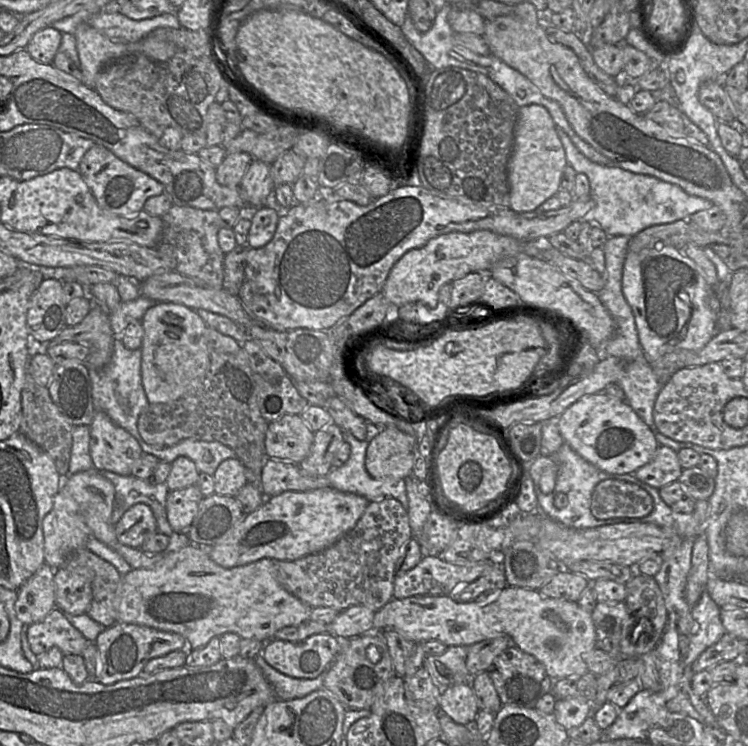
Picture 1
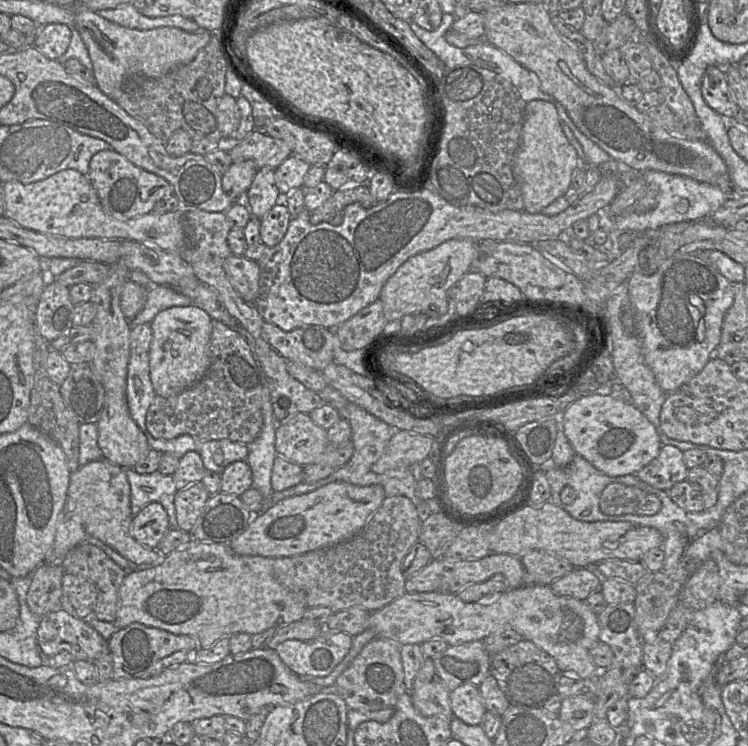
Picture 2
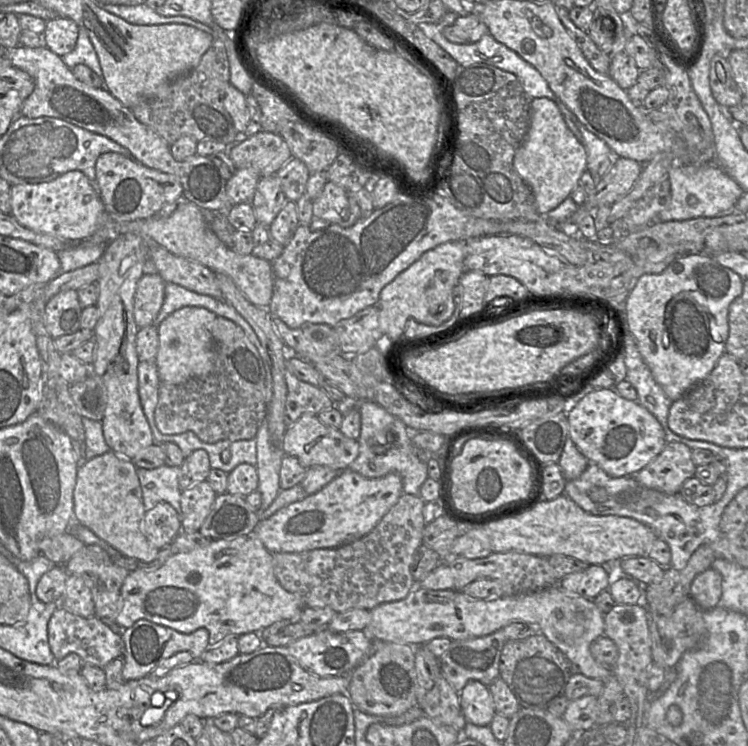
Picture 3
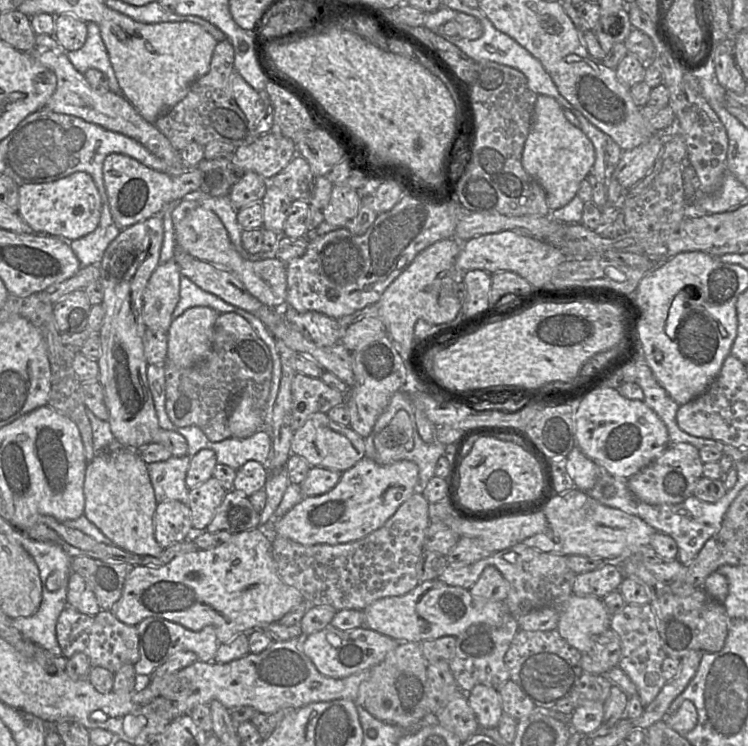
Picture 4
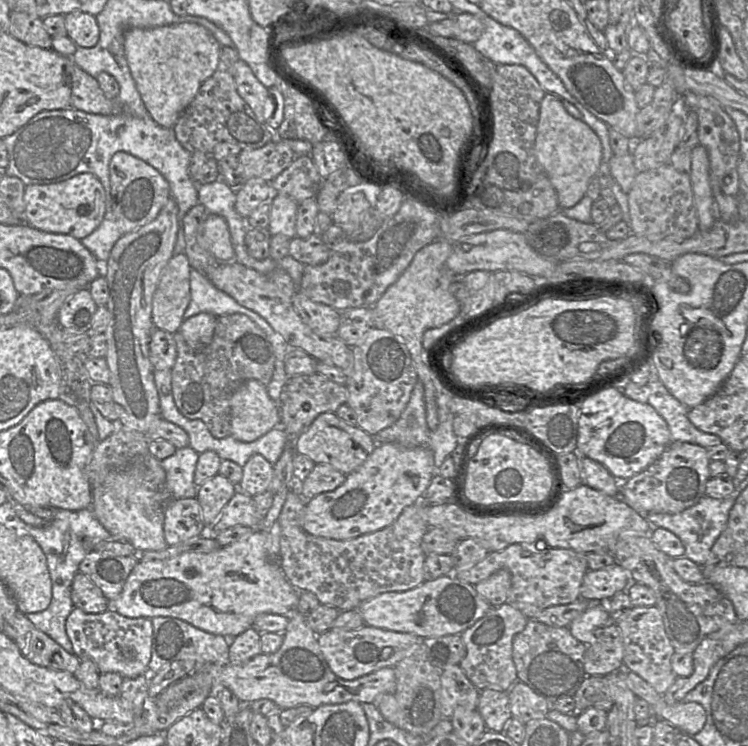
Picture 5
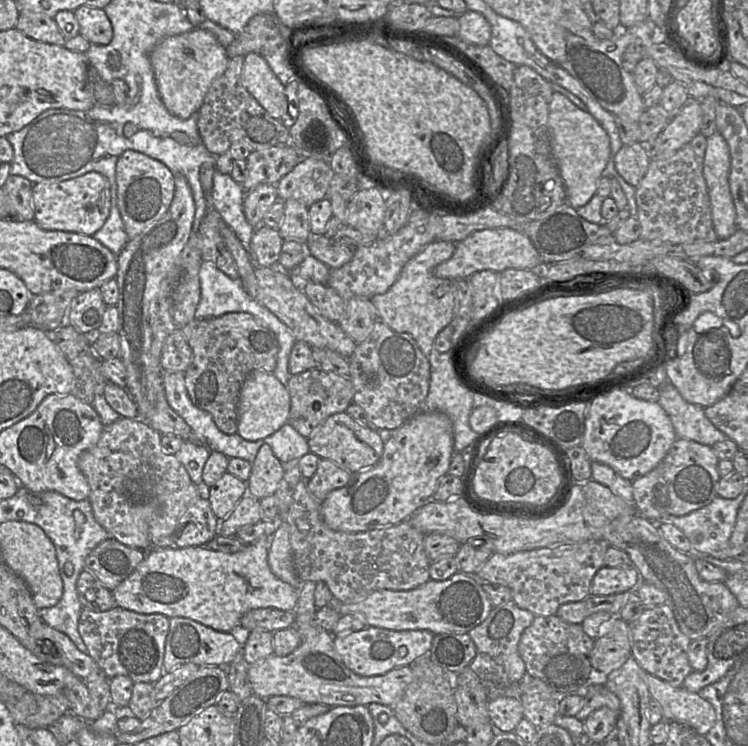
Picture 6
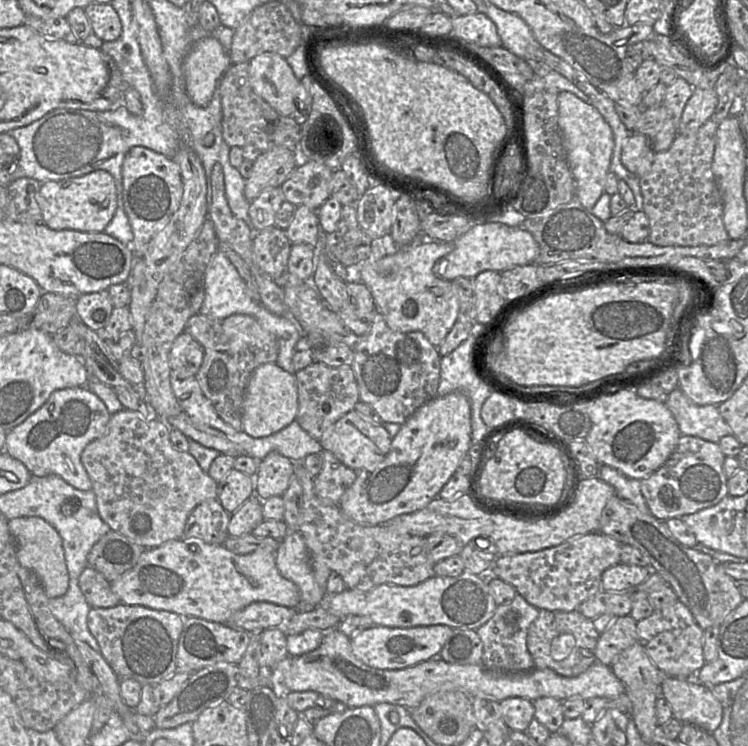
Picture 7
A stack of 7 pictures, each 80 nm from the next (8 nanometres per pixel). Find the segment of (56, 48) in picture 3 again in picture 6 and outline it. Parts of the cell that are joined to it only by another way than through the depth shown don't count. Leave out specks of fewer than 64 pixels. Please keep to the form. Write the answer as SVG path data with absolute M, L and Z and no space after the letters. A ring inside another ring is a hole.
M82 6L74 11L79 35L90 44L107 45L113 39L113 28L104 9Z

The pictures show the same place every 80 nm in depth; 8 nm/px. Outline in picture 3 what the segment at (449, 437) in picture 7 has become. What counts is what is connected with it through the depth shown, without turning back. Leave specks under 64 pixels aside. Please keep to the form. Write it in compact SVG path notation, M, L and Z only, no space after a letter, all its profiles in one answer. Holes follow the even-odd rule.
M346 469L318 492L261 520L251 534L271 553L301 553L314 549L337 548L368 534L402 494L403 484L399 474L366 478Z

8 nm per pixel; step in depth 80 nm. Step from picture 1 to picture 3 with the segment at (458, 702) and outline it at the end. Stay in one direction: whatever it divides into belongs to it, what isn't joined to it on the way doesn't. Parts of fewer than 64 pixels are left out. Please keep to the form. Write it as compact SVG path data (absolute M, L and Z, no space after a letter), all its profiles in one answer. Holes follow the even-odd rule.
M470 681L459 693L462 712L468 723L489 726L496 714L488 686Z

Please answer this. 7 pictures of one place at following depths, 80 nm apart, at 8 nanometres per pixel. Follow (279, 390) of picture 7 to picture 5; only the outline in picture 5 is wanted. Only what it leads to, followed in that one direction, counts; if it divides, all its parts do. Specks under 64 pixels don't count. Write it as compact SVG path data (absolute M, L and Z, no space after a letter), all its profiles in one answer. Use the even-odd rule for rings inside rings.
M257 380L242 384L230 400L231 436L253 442L281 422L278 402L272 400L267 386Z

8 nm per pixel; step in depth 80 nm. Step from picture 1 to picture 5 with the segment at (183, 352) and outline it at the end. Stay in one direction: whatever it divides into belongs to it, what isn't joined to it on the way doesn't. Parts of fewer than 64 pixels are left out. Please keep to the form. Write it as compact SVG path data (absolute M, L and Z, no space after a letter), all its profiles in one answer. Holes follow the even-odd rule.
M199 313L184 319L175 334L181 335L194 350L202 350L212 341L217 317L210 313Z

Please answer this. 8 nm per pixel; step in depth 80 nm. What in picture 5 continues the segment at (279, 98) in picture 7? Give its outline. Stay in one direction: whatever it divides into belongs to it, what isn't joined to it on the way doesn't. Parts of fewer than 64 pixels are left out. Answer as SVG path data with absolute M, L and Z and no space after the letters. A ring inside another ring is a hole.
M238 60L234 69L235 85L238 94L252 109L259 120L267 121L276 110L270 90L254 75L243 60Z

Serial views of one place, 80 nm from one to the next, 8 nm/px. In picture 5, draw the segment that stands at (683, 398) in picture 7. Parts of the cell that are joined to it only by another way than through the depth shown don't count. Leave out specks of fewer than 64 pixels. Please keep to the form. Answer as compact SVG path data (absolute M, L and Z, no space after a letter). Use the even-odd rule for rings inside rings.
M651 374L651 381L647 385L650 388L647 403L666 421L671 434L671 442L686 442L703 448L722 443L718 436L700 431L689 421L690 408L679 402L667 390L657 374Z

